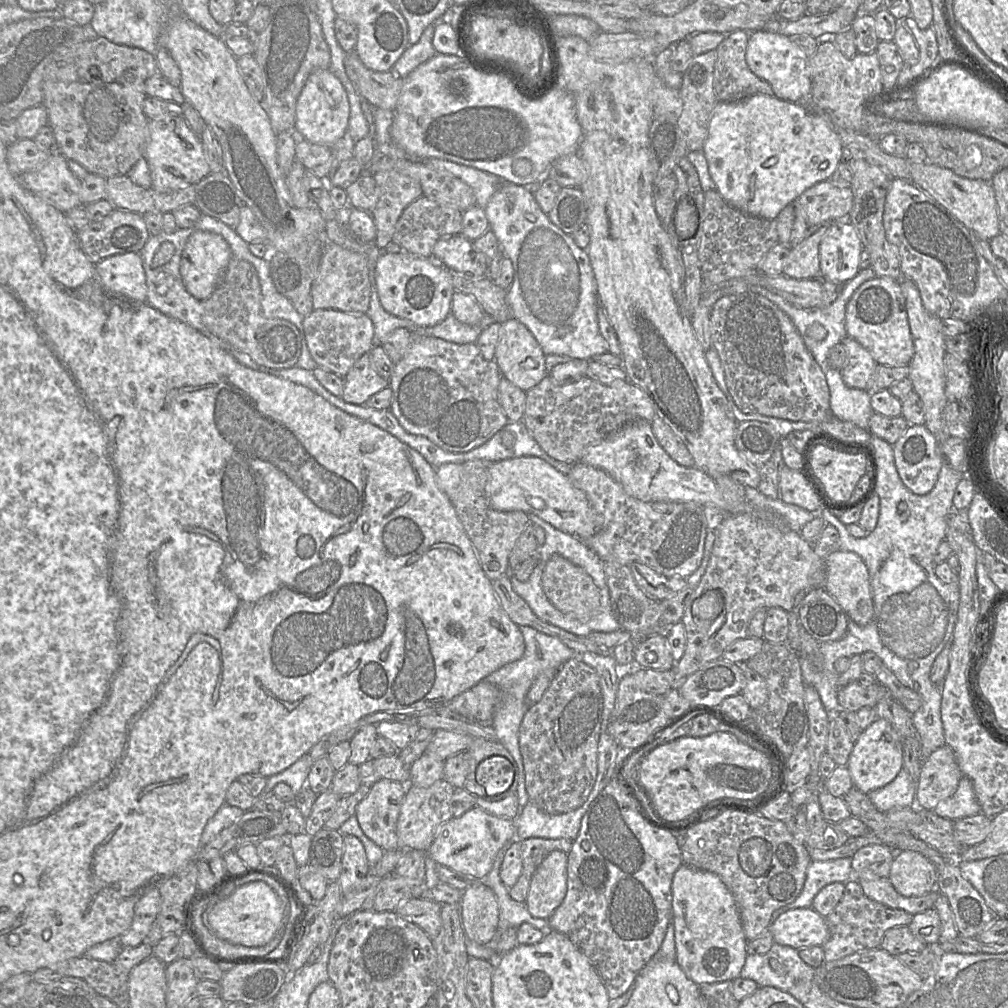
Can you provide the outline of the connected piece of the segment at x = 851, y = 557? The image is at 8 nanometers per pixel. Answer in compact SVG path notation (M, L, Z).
M833 551L825 558L823 588L838 602L849 621L858 625L868 624L873 617L872 591L868 569L862 558L850 551Z

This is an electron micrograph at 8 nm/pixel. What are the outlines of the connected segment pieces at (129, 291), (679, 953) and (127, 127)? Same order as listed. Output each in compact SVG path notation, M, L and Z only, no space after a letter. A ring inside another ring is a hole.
M140 253L107 257L95 265L95 271L108 292L128 299L132 305L146 302L146 274Z
M682 864L672 879L672 921L676 962L697 985L733 981L745 963L747 938L738 905L713 872Z
M103 37L78 43L69 47L65 52L61 52L50 65L48 73L46 73L44 100L42 103L48 113L48 126L51 127L55 135L55 150L66 157L67 160L73 160L82 165L89 173L102 176L106 179L127 175L135 163L142 157L145 157L148 127L148 118L143 110L143 103L146 99L145 84L150 77L157 74L159 72L154 55L140 48L115 44Z

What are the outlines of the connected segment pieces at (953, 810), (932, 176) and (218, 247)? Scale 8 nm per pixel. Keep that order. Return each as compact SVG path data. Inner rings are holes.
M962 777L956 792L949 798L940 801L933 809L939 817L959 820L964 817L973 816L981 811L976 798L972 782L967 777Z
M929 161L910 162L910 181L947 209L978 239L990 240L1000 233L997 204L989 181L961 177Z
M195 230L180 262L181 278L188 293L198 301L208 299L231 259L230 246L221 235Z

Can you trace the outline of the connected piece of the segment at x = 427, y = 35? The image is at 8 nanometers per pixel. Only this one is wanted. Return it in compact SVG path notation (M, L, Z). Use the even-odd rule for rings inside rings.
M436 23L430 24L424 30L420 40L410 45L404 51L390 71L393 71L400 78L404 79L418 66L425 63L436 54L432 44L435 24Z

